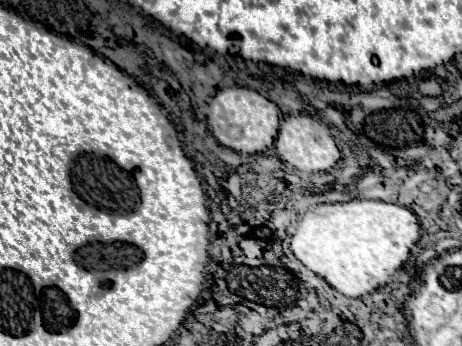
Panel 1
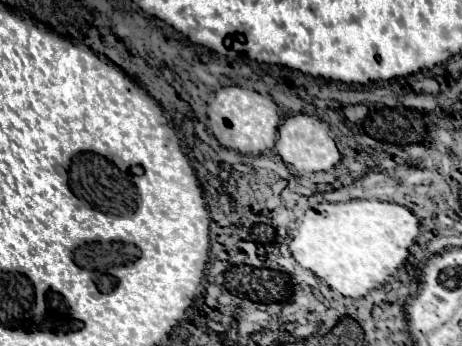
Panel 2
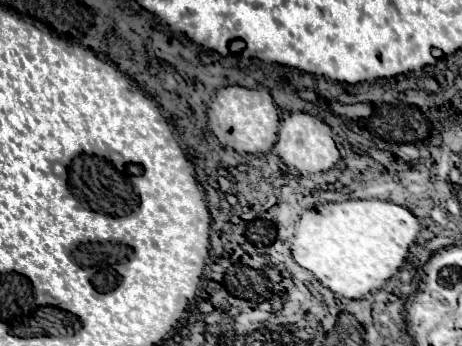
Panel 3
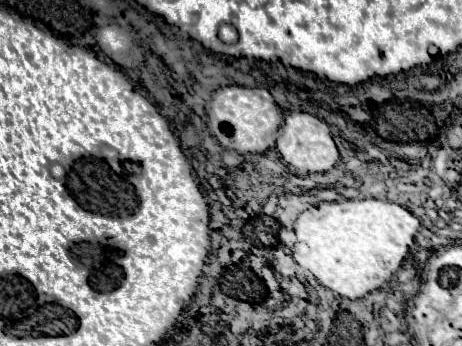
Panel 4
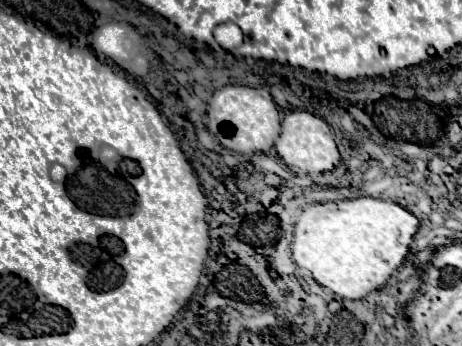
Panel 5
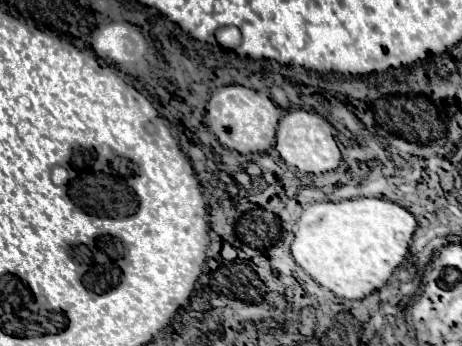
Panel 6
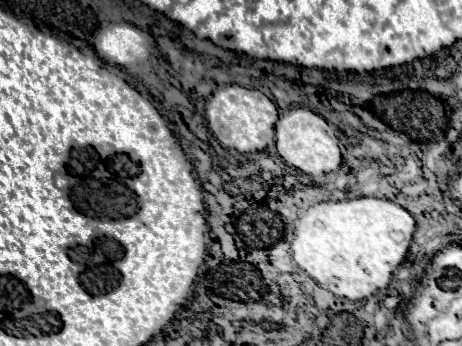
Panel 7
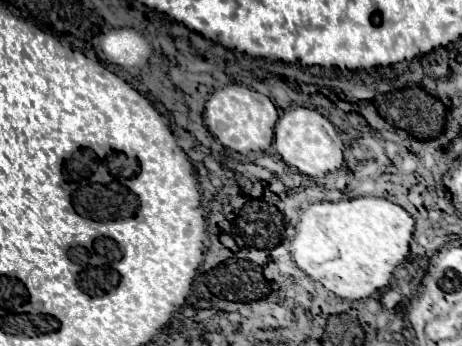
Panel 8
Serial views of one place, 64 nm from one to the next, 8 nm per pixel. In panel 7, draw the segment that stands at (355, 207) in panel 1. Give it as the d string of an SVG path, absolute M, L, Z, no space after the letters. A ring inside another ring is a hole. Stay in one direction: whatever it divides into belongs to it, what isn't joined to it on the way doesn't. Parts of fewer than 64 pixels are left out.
M354 198L340 202L318 202L312 204L304 216L298 220L294 228L292 240L292 256L296 264L314 278L320 286L328 288L340 298L348 300L364 300L372 296L376 290L388 288L392 270L402 264L408 254L408 246L414 234L414 218L402 206L380 200L380 198Z

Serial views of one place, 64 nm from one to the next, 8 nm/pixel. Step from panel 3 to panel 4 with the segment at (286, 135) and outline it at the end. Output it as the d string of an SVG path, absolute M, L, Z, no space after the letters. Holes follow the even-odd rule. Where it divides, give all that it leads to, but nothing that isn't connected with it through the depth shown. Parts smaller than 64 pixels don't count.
M304 112L286 114L284 124L282 124L282 134L276 142L276 148L286 166L292 166L298 172L308 172L308 174L326 172L326 170L334 168L336 162L340 160L338 148L330 134L330 126L318 116L304 116Z

